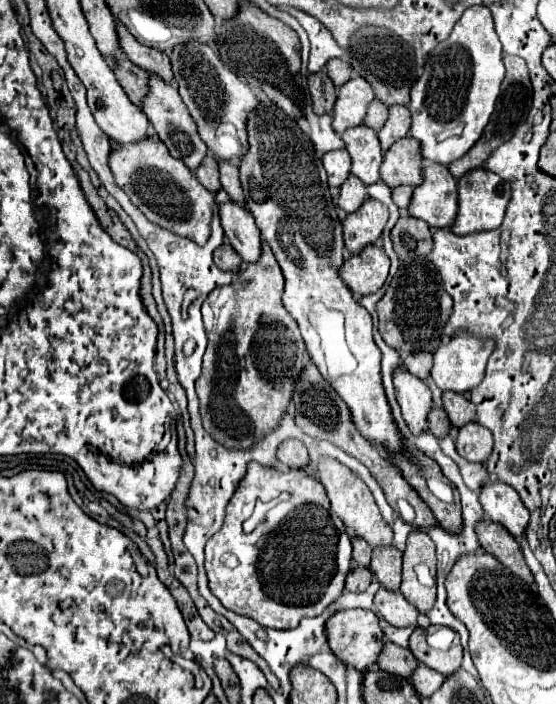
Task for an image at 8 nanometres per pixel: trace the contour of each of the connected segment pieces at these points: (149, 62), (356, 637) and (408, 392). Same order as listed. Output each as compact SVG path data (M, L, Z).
M117 22L115 26L117 26L119 46L133 64L141 66L147 72L155 72L157 76L161 76L167 82L173 80L173 72L171 72L171 66L169 66L169 56L165 52L139 44L121 22Z
M341 610L333 614L325 622L325 634L329 640L329 646L337 658L341 658L347 666L353 666L357 670L367 670L377 662L377 654L383 646L383 632L379 628L379 618L371 610Z
M399 366L393 372L393 386L409 430L413 434L421 434L421 430L427 430L425 418L429 414L429 406L433 406L429 386L421 378L415 378L405 366Z

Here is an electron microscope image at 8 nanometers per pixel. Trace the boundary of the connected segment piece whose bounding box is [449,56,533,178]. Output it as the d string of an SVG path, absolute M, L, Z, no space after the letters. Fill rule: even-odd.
M503 56L503 64L507 68L505 80L501 84L501 96L497 100L493 118L489 120L489 126L485 128L485 134L481 136L481 142L477 142L477 146L473 146L473 150L469 150L469 154L465 154L465 158L459 158L457 162L453 162L453 166L449 166L449 172L453 174L453 178L461 178L467 170L473 168L481 168L485 158L489 158L489 154L501 146L501 142L507 142L513 136L513 130L525 122L525 114L531 108L531 98L533 98L533 88L531 88L531 80L529 80L529 72L527 66L523 62L523 58L517 56Z

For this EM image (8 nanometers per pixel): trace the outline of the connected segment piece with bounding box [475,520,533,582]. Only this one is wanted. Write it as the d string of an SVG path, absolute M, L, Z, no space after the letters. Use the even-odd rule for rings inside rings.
M481 520L475 526L479 544L483 546L485 552L493 552L493 556L507 566L509 570L513 570L513 574L517 574L519 578L523 578L525 582L533 582L533 576L529 574L529 568L525 566L521 548L517 544L517 540L505 530L505 526L491 522L491 520Z

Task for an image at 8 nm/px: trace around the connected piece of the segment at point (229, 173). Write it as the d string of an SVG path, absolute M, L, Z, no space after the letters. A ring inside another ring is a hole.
M217 160L219 164L219 174L221 174L221 186L225 188L225 192L229 194L229 198L241 206L243 204L243 190L241 190L241 182L239 182L239 170L231 160Z

